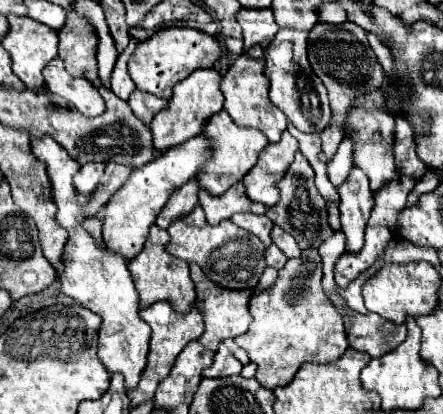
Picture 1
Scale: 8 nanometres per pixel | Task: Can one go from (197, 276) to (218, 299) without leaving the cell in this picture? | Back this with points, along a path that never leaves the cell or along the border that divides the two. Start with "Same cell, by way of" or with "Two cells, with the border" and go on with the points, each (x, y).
Same cell, by way of (216, 301)

